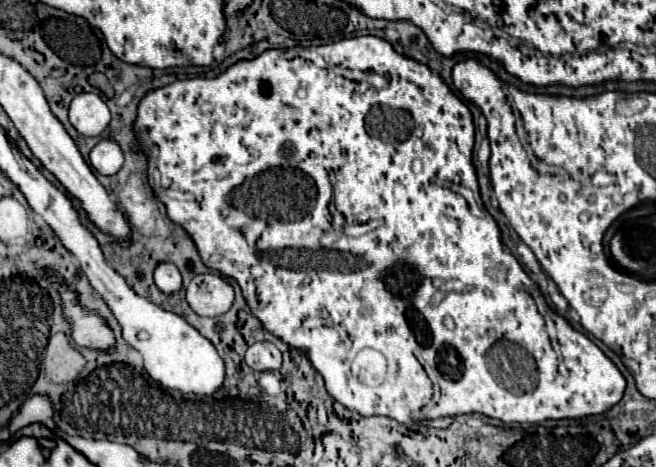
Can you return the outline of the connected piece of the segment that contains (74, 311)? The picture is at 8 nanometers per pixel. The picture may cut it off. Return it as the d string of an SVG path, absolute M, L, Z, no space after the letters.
M49 276L49 280L53 282L53 286L59 290L63 302L65 302L65 318L73 328L71 338L75 340L77 346L89 346L89 348L97 348L97 350L109 350L113 348L115 340L113 340L113 330L105 324L105 320L101 316L95 316L91 312L87 312L79 302L77 296L67 290L67 286L57 284L53 276Z

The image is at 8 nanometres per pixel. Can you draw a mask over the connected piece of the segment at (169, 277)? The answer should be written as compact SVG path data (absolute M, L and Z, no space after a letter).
M159 264L155 268L155 284L161 292L165 294L173 294L181 288L181 274L177 272L177 266L173 264Z

